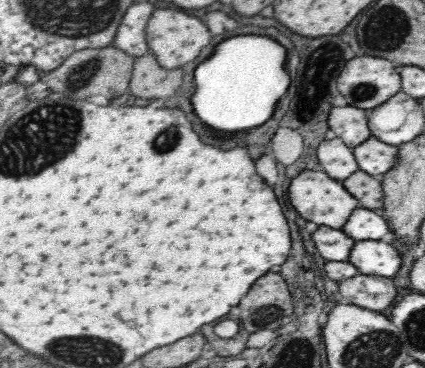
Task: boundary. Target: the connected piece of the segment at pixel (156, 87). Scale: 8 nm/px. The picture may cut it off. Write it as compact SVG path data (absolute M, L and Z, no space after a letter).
M144 54L133 63L130 93L140 99L168 99L182 87L182 68L166 70L154 54Z

